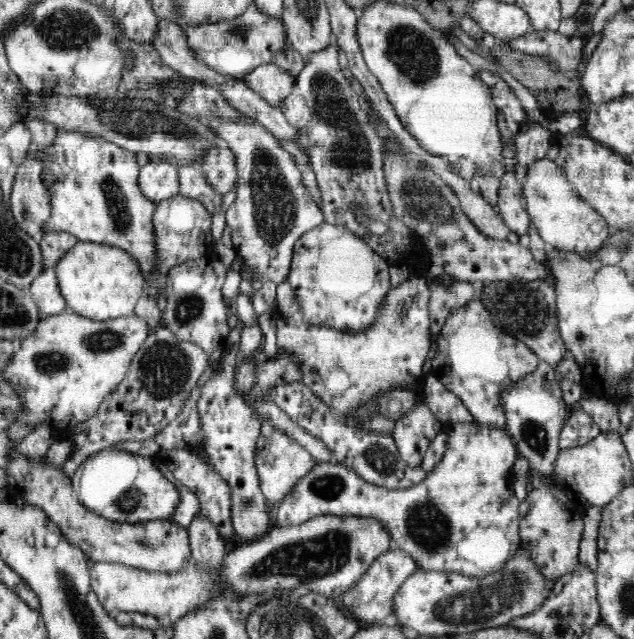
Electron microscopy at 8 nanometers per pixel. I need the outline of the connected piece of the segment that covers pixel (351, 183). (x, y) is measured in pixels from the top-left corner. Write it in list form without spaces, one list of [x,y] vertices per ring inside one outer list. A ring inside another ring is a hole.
[[[330,46],[324,51],[316,52],[309,58],[305,67],[297,75],[295,82],[295,91],[300,93],[306,100],[308,107],[311,109],[310,121],[305,125],[304,135],[308,136],[310,143],[310,163],[315,173],[317,188],[321,193],[321,210],[324,214],[326,223],[336,224],[347,227],[357,236],[372,247],[377,256],[388,263],[392,263],[399,258],[406,258],[409,245],[410,227],[400,221],[394,211],[392,211],[392,200],[386,191],[386,182],[384,182],[384,173],[382,173],[383,155],[380,153],[380,138],[373,131],[373,126],[368,123],[368,116],[364,113],[363,107],[359,104],[359,95],[352,89],[350,80],[346,72],[340,67],[337,58],[338,47]],[[352,205],[359,205],[365,217],[370,221],[382,221],[390,228],[390,233],[381,237],[374,236],[364,222],[358,222]],[[400,246],[404,251],[394,251],[394,248]]]

